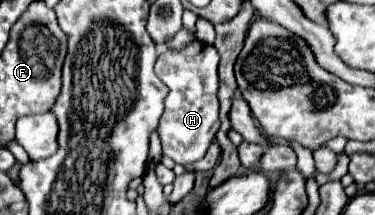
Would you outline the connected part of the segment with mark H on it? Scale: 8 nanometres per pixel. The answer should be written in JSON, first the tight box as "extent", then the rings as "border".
{"extent":[155,42,219,164],"border":[[[193,42],[177,52],[161,52],[155,64],[157,76],[169,86],[165,98],[165,112],[159,122],[159,136],[163,144],[163,156],[169,156],[177,164],[193,164],[201,160],[215,140],[219,130],[219,76],[217,76],[219,54],[215,46]]]}

